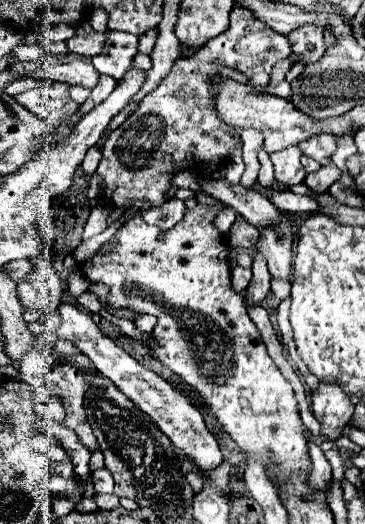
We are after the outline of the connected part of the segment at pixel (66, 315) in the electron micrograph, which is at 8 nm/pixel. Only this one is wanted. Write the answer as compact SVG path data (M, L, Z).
M61 304L59 314L61 314L61 326L57 330L57 338L71 340L79 348L79 352L83 352L105 378L109 378L125 396L129 396L135 402L135 406L141 412L145 412L157 424L157 428L171 440L171 444L179 450L181 456L185 456L199 470L205 470L205 472L215 470L215 468L221 466L223 458L221 458L217 440L207 430L201 412L189 402L187 396L177 392L161 376L157 376L155 372L147 370L137 360L133 360L127 352L123 352L109 336L101 334L101 330L91 320L91 316L81 312L77 306Z

